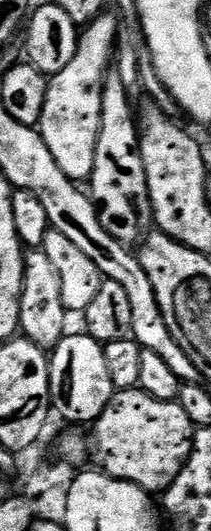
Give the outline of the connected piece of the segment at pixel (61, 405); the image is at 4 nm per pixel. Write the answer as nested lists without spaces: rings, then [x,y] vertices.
[[[69,332],[57,346],[52,347],[49,360],[49,401],[52,409],[60,413],[66,423],[96,423],[97,417],[113,399],[114,393],[102,343],[95,341],[87,333]]]

